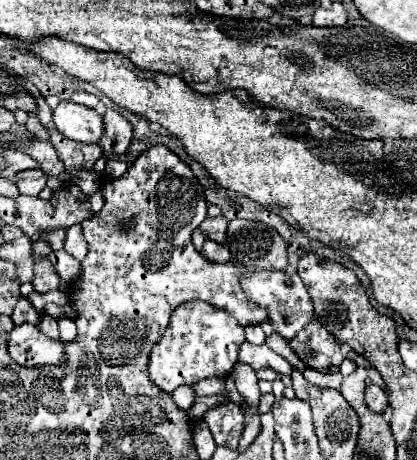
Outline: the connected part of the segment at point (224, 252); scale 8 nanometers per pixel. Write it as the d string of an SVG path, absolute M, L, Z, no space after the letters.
M208 239L204 241L203 254L208 260L217 263L226 263L232 257L229 249L222 245L216 245L216 241L208 241Z

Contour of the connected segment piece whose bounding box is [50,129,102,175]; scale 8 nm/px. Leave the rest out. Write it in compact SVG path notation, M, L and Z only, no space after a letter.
M50 131L50 143L60 153L60 161L66 163L66 171L72 175L72 169L92 169L94 163L102 157L102 148L96 143L86 145L78 141L70 141L58 131Z

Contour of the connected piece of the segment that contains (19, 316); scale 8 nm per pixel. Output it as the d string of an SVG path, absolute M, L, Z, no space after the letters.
M22 295L20 301L18 301L18 305L14 307L12 321L14 321L16 325L20 325L20 323L32 323L32 325L36 325L36 323L40 321L40 317L42 317L42 313L38 313L38 311L32 307L32 303L28 301L28 297Z

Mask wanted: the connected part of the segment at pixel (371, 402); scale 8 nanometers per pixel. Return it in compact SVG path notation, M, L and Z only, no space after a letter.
M370 383L366 387L366 405L374 411L374 413L384 413L388 407L388 397L386 391L374 383Z

